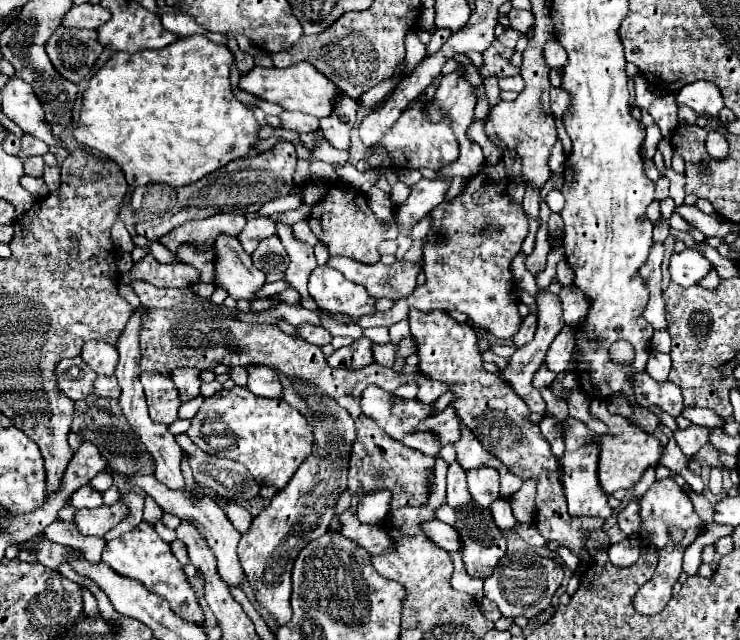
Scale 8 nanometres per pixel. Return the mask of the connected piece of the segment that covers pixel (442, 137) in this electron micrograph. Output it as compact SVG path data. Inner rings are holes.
M412 102L412 106L408 106L400 120L390 128L390 132L384 136L384 140L380 142L396 168L430 168L430 170L440 170L444 168L444 164L450 164L452 160L456 160L458 156L458 142L456 136L452 132L452 128L446 124L446 120L440 120L440 124L428 124L428 120L424 120L424 114L420 112L420 108L424 108L422 102Z

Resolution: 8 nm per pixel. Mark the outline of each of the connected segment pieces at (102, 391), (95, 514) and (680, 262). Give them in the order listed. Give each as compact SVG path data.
M98 376L92 384L92 392L100 398L118 398L120 388L116 384L116 376Z
M116 502L112 506L98 506L94 510L78 510L76 524L84 536L104 536L126 516L128 516L126 504Z
M686 248L684 252L674 252L670 258L672 282L676 282L684 288L698 284L712 270L714 270L712 262L708 258L704 258L698 250L692 250L692 248Z

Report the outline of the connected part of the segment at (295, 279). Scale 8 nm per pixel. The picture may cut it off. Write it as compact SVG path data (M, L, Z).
M276 224L278 228L278 236L290 256L290 266L288 270L284 272L284 282L298 290L300 294L300 304L306 306L306 308L318 308L314 302L312 302L312 296L308 294L308 278L312 274L312 270L318 266L316 264L316 258L314 258L314 250L306 244L300 244L294 240L292 236L292 226L284 226L284 224Z

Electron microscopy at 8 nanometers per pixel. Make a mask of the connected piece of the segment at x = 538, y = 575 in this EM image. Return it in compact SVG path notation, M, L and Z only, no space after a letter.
M506 552L500 564L494 568L492 576L488 576L484 582L484 596L498 604L502 616L526 616L530 620L550 606L550 600L558 590L562 578L562 564L556 558L544 558L536 552Z

